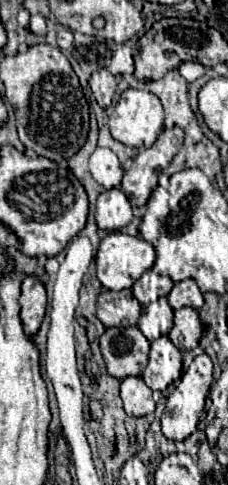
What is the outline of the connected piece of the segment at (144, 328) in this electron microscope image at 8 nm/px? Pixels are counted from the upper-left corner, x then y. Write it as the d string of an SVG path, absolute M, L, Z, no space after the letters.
M161 298L157 302L151 302L151 304L143 306L141 320L139 320L137 326L149 342L167 334L173 326L173 310L171 310L167 298Z

